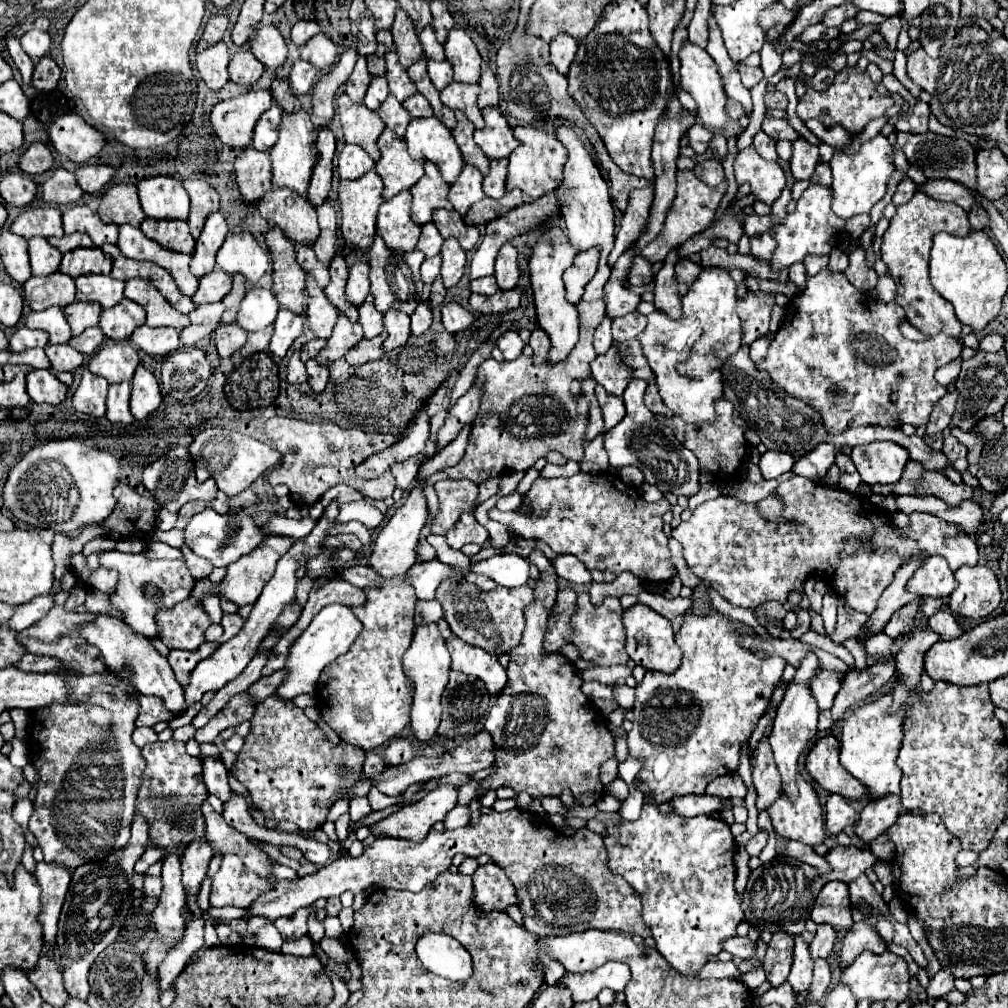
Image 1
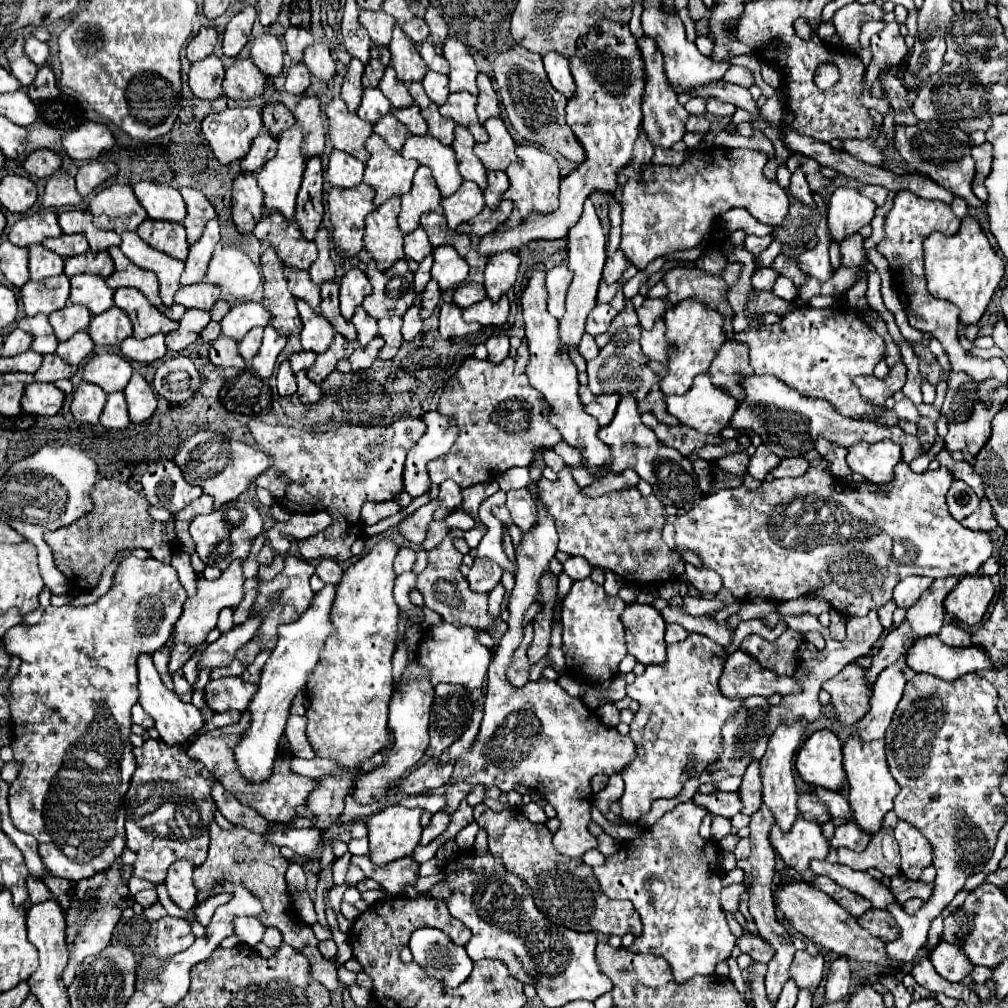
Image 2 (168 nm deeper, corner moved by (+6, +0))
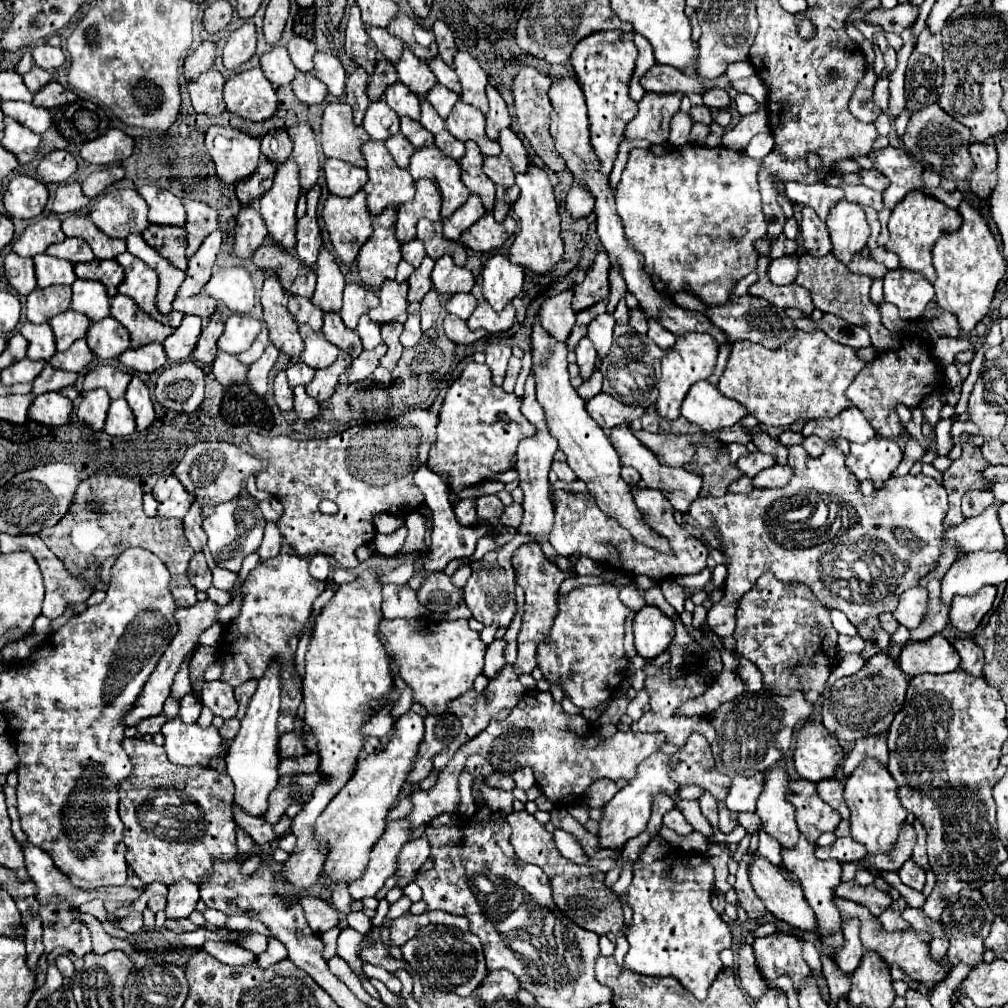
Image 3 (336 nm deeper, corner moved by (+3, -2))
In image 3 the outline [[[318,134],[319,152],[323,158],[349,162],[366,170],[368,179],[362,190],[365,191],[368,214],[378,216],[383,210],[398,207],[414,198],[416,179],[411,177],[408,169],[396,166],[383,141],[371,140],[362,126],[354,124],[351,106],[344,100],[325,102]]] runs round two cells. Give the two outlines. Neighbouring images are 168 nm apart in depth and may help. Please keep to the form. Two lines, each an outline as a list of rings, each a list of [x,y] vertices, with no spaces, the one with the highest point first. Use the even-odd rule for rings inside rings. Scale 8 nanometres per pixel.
[[[344,100],[326,103],[320,119],[319,152],[325,159],[349,162],[356,168],[365,168],[361,145],[369,141],[362,126],[354,124],[351,106]]]
[[[369,139],[361,145],[361,154],[366,162],[365,170],[368,175],[367,183],[362,190],[365,191],[368,214],[378,216],[389,207],[398,207],[410,202],[415,194],[415,181],[408,169],[396,166],[395,160],[389,154],[383,141]]]

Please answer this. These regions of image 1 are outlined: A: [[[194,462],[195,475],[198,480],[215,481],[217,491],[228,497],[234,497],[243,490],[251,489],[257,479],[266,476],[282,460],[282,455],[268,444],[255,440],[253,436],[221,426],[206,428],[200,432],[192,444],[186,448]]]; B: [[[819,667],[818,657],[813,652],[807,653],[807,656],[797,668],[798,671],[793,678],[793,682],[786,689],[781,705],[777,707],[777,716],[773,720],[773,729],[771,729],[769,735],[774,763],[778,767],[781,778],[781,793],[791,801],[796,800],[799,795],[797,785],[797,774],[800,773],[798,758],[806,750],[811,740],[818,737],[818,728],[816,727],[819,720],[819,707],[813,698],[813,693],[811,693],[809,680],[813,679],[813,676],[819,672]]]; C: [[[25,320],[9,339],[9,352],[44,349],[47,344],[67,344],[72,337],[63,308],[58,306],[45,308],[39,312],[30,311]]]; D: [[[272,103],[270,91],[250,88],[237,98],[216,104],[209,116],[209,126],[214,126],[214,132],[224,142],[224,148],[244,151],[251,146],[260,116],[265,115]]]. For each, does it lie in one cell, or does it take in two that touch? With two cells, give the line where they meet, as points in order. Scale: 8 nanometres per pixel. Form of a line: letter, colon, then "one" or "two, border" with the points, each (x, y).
A: one
B: one
C: two, border (22, 324), (44, 331), (49, 343)
D: one

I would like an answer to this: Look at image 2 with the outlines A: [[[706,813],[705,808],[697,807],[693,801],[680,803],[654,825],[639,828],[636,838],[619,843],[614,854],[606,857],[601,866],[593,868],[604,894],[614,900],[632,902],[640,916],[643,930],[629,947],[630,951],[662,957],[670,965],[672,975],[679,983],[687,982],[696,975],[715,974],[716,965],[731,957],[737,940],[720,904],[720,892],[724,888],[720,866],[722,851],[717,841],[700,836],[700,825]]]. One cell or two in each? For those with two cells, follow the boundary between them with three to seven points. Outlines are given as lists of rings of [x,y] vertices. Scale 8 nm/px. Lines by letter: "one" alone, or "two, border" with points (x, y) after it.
A: one

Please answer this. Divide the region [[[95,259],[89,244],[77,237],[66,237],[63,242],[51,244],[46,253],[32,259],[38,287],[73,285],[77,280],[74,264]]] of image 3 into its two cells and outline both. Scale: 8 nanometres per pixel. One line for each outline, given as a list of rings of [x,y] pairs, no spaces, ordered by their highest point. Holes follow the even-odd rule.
[[[66,237],[63,242],[51,244],[46,253],[48,256],[65,259],[73,264],[88,263],[95,259],[89,244],[77,237]]]
[[[47,253],[38,254],[32,259],[38,287],[48,288],[55,285],[73,285],[77,280],[74,264],[65,259],[48,256]]]

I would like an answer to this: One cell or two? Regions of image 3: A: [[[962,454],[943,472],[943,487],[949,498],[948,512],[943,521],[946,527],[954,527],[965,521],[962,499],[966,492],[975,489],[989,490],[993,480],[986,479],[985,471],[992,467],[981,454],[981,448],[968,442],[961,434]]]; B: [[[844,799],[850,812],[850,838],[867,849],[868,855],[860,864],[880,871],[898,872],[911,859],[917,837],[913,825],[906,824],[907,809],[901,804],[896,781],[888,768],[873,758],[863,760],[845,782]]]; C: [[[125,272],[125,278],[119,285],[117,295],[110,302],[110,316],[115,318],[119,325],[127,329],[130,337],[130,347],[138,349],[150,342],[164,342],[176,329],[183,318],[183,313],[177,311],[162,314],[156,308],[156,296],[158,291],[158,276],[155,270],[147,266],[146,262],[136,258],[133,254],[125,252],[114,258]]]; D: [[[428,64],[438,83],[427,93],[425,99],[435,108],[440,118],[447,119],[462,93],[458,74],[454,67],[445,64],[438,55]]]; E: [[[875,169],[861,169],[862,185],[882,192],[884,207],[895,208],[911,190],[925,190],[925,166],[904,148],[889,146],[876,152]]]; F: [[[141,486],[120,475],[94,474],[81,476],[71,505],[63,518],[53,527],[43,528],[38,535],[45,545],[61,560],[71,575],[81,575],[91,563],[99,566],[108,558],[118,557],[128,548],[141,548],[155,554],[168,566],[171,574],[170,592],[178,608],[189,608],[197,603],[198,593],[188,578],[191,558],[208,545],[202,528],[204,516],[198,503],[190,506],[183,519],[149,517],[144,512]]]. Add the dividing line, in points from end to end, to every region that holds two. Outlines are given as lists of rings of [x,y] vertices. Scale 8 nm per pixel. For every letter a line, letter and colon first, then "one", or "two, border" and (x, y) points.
A: one
B: two, border (905, 822), (899, 830), (896, 842), (888, 853), (879, 852), (868, 855)
C: two, border (118, 293), (123, 293), (145, 313), (173, 329)
D: two, border (438, 84), (452, 89), (459, 95)
E: two, border (875, 169), (878, 169), (889, 181), (888, 186), (882, 193)
F: two, border (182, 519), (183, 533), (190, 546), (196, 552)

